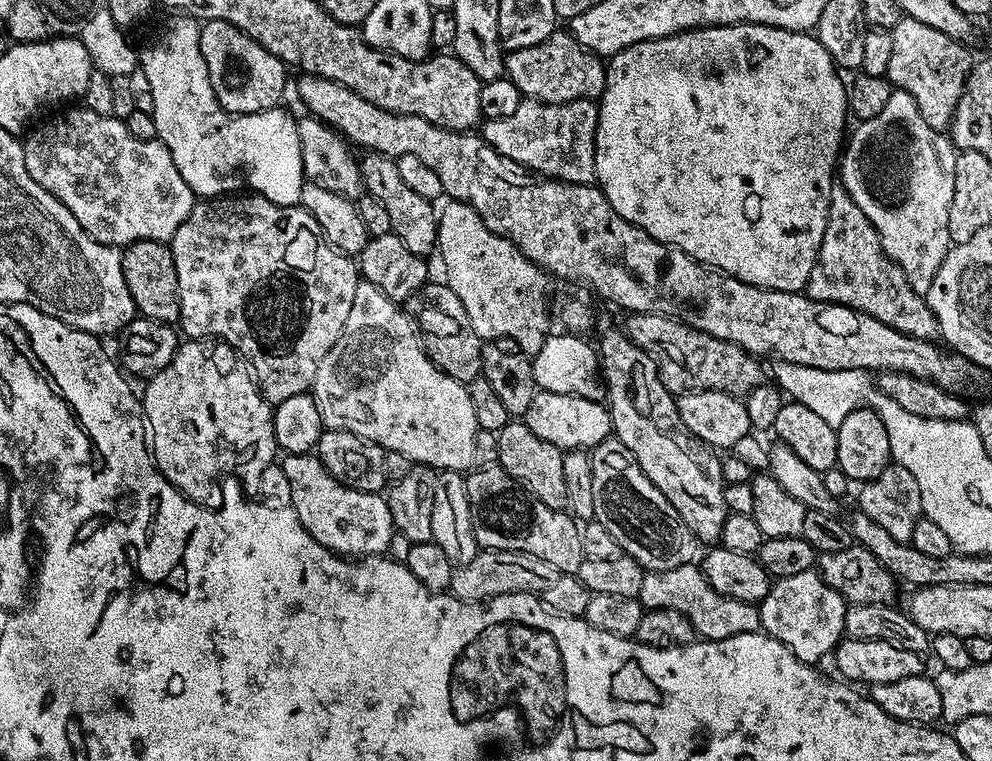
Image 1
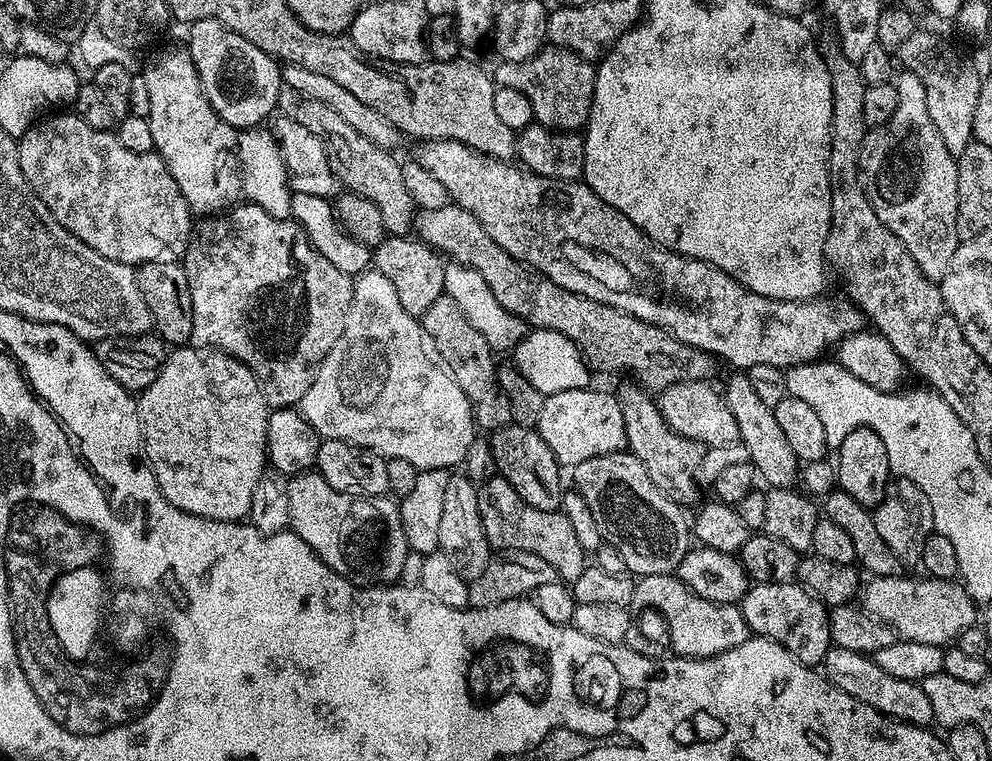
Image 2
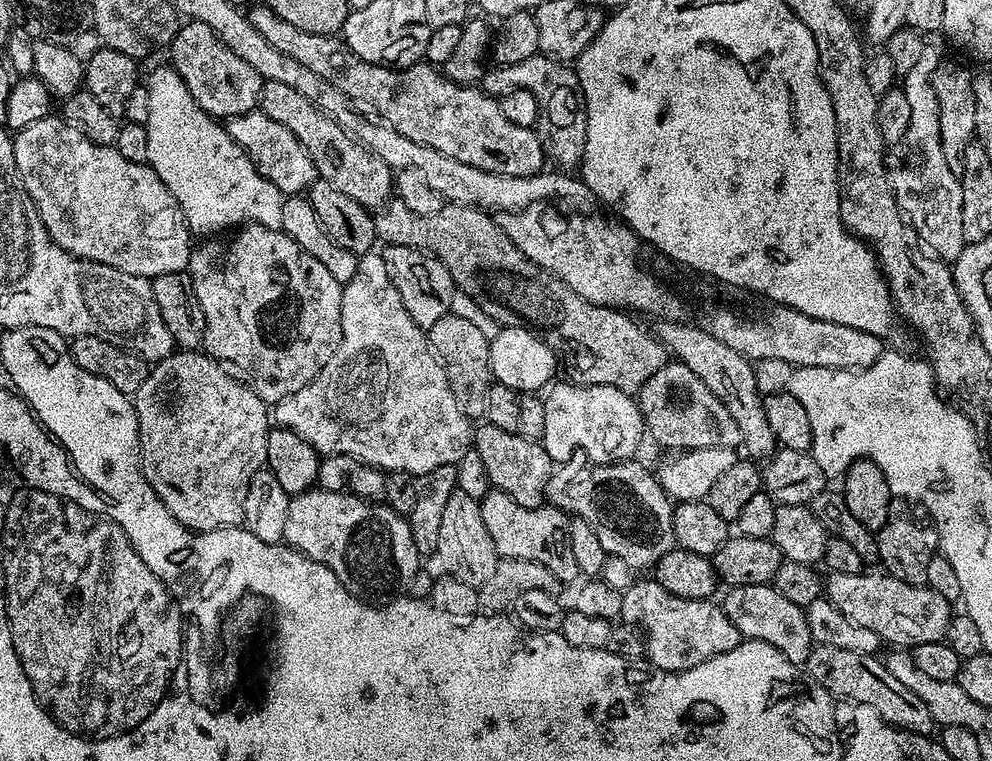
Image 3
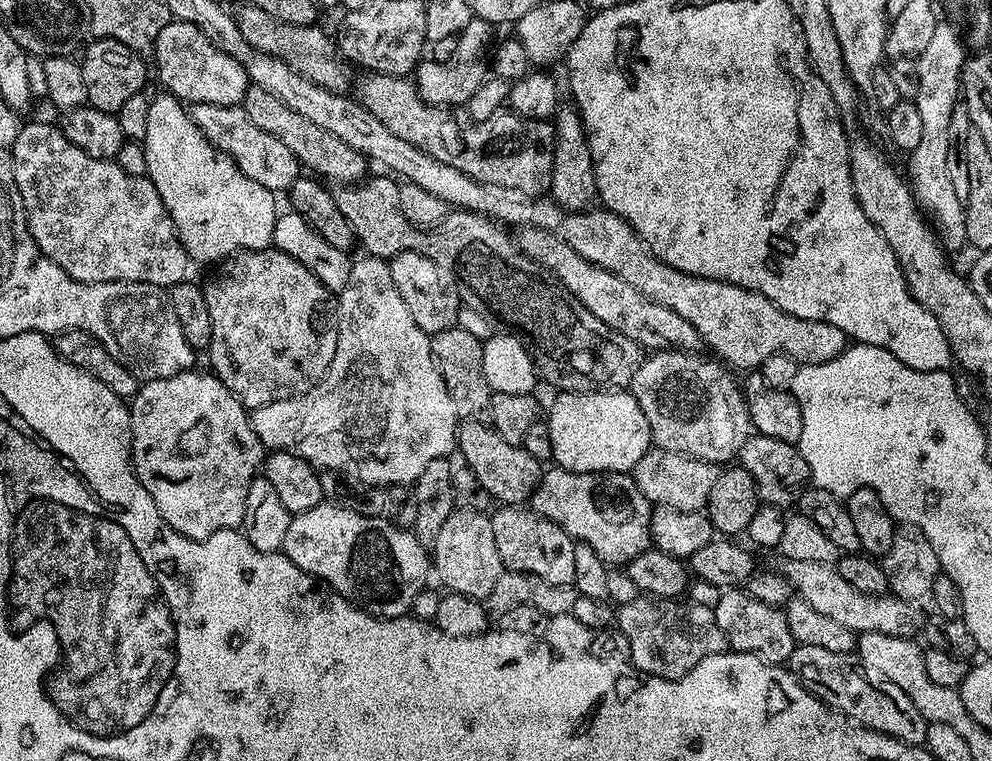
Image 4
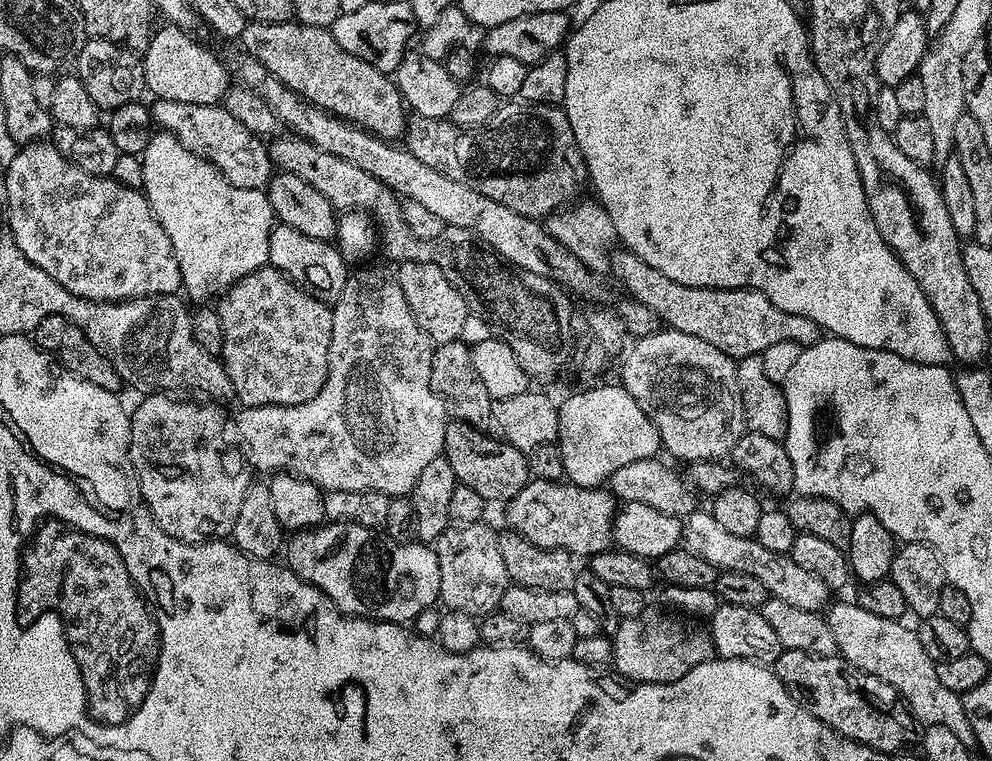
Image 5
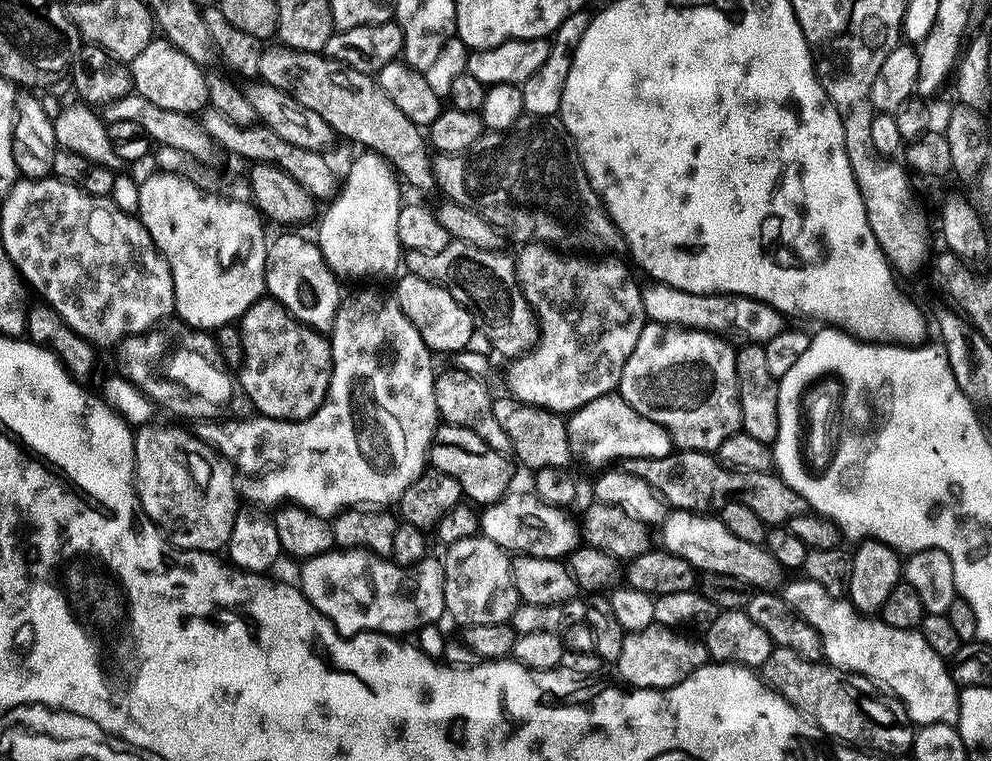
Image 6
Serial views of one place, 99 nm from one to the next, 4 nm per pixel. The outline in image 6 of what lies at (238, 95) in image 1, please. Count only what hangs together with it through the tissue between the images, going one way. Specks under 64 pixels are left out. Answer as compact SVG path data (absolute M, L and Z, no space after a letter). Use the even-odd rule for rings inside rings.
M153 38L130 62L130 71L135 95L150 98L150 102L163 109L188 112L195 104L205 103L208 94L205 69L166 39Z

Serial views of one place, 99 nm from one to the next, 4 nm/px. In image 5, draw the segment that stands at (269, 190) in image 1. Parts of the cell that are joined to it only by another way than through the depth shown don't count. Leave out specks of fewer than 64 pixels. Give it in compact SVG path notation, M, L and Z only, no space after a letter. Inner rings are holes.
M165 130L153 131L142 159L142 191L162 230L166 230L166 238L170 238L172 254L178 258L180 283L183 291L188 291L189 301L211 301L211 296L219 297L243 276L268 264L274 217L267 191L227 183L219 170L186 150Z

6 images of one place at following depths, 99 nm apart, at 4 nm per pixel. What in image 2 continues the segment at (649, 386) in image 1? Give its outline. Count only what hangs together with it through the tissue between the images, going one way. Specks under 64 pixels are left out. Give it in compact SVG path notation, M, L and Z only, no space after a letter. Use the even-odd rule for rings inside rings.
M624 384L620 389L615 389L614 395L622 406L622 420L626 422L627 451L634 453L638 462L646 466L646 474L650 474L654 486L658 486L662 494L666 494L678 505L695 505L696 495L702 491L698 477L706 451L705 445L674 431L666 418L662 418L659 403L654 399L653 393L641 388L639 384Z

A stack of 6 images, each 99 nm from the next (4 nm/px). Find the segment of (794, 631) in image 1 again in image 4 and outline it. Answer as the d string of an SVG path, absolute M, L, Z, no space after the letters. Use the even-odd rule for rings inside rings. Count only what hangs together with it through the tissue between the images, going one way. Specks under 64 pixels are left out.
M743 587L723 589L714 611L718 630L726 634L726 642L733 652L749 652L761 656L770 664L783 665L796 649L797 642L790 634L790 626L786 626L783 611L766 606L766 602L758 602L758 598L750 598Z

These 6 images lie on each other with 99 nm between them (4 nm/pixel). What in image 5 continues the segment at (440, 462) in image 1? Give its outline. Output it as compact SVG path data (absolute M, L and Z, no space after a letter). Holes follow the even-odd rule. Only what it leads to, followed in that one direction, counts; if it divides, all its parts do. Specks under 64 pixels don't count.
M360 266L360 268L351 273L348 277L348 281L344 284L344 289L339 298L334 301L334 307L332 308L332 321L334 322L334 330L332 331L332 337L330 338L330 358L328 359L328 377L326 382L322 386L322 390L318 390L318 394L314 398L310 398L310 402L302 402L301 404L295 404L294 406L262 406L261 408L246 408L241 407L240 413L236 416L236 436L238 441L238 447L241 452L244 453L244 459L248 461L249 465L253 469L256 468L260 472L268 472L267 474L275 474L278 472L293 472L295 476L301 476L303 480L309 480L318 485L318 487L325 493L337 492L338 490L358 490L359 492L381 492L386 494L390 498L393 496L408 496L411 493L412 488L418 482L418 474L422 474L422 469L431 462L434 458L438 458L442 455L444 450L443 438L444 427L446 425L446 409L439 396L436 395L436 391L432 389L432 353L434 351L434 345L429 340L426 333L418 326L418 322L414 318L414 314L410 314L410 306L406 306L406 294L402 294L402 286L396 280L395 275L391 271L383 272L380 268L364 268L368 266Z

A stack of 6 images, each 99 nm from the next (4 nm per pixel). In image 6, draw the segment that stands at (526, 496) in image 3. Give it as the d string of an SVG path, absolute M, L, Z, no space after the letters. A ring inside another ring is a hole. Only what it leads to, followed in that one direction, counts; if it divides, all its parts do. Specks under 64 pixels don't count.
M445 423L439 425L432 437L428 460L433 469L454 477L461 493L478 506L487 506L500 500L512 486L513 461L505 453L491 449L478 434L465 427Z

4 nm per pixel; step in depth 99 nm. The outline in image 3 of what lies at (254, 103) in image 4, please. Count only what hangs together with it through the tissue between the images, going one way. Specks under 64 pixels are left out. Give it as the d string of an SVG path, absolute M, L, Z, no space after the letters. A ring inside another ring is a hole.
M273 80L264 81L260 91L259 111L264 112L274 122L282 122L298 142L310 154L310 158L316 167L316 175L319 179L330 182L342 190L354 202L362 202L369 210L379 210L393 199L394 196L394 170L378 154L374 154L366 146L362 146L338 122L334 122L326 114L322 114L312 105L310 98L298 94L298 90L284 85L283 82Z

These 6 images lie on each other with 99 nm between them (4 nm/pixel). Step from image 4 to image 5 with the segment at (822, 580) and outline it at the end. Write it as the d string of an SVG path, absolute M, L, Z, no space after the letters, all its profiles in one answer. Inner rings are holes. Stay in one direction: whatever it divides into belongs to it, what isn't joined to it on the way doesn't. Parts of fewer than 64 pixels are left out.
M694 511L686 517L683 525L683 547L698 558L706 558L706 562L710 562L717 570L751 574L758 578L758 582L762 582L769 596L782 598L782 602L790 602L790 606L798 606L798 610L820 612L829 603L830 590L822 578L810 574L810 570L802 570L802 566L798 566L790 554L774 554L774 550L766 550L766 546L751 536L738 537L737 534L727 533L725 527L715 521L711 511Z

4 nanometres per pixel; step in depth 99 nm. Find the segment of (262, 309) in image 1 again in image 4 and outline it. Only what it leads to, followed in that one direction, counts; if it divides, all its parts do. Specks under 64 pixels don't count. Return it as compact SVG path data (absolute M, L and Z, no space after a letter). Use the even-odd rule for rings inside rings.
M275 246L238 252L216 270L216 277L203 285L212 327L206 356L214 375L249 410L309 392L326 374L338 346L340 316L336 312L338 300L334 293L318 282L302 262L279 252Z

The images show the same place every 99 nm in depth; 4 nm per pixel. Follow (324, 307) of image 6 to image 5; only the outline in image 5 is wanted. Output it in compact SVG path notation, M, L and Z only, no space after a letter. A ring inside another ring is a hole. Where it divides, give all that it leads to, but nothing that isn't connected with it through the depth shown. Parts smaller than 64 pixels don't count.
M277 223L270 234L268 264L283 272L293 284L325 302L334 302L340 297L350 275L349 265L335 243L306 238L306 234L282 223Z

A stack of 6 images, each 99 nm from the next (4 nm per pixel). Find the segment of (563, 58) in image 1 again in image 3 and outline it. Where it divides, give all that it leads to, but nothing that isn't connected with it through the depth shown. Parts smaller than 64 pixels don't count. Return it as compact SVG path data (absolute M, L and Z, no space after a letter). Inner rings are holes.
M537 54L513 65L492 66L482 77L482 87L490 96L497 98L510 94L510 90L530 90L538 102L538 118L535 131L544 147L545 157L552 160L557 169L576 170L584 163L586 150L586 110L584 95L575 71L567 63L545 54Z

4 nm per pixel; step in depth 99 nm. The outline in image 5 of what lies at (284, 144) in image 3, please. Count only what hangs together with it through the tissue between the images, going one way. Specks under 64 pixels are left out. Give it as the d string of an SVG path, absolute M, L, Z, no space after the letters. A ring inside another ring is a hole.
M153 99L150 104L153 121L161 129L174 134L186 150L207 160L211 167L224 175L225 181L239 188L267 189L274 175L274 165L268 153L268 144L254 135L238 118L230 115L223 103L195 104L194 102L174 102Z

